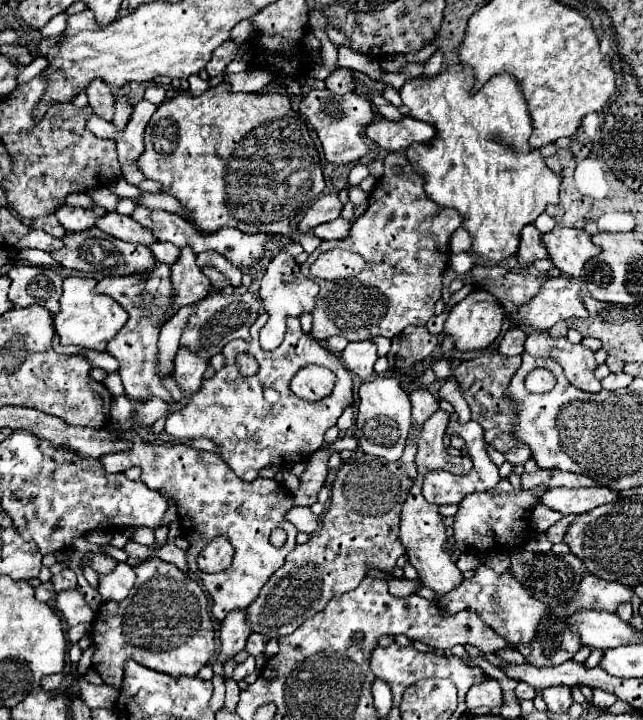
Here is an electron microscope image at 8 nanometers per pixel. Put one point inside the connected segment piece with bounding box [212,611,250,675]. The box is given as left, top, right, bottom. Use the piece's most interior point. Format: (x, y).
(234, 630)

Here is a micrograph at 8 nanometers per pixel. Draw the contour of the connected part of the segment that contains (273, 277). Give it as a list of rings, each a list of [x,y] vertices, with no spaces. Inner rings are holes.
[[[280,251],[268,265],[262,281],[260,281],[260,291],[258,291],[258,297],[262,301],[262,307],[264,311],[274,317],[274,315],[280,315],[280,317],[298,317],[302,313],[310,313],[314,309],[314,299],[318,295],[318,285],[310,279],[306,279],[302,273],[300,273],[300,267],[296,265],[294,257],[290,257],[286,251]]]

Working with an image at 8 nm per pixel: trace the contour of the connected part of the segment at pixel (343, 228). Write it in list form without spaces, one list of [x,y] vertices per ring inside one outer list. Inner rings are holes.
[[[338,217],[336,221],[324,223],[322,227],[316,227],[312,233],[320,239],[346,239],[350,235],[350,227],[352,223],[346,221],[344,217]]]

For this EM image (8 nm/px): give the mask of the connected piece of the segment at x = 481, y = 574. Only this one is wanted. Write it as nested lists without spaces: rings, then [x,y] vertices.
[[[480,565],[476,569],[474,577],[464,579],[460,587],[456,587],[454,591],[450,591],[444,597],[438,597],[438,601],[446,605],[446,609],[442,609],[442,611],[448,615],[458,613],[460,609],[470,609],[470,611],[478,613],[480,619],[484,623],[488,623],[490,627],[494,627],[494,631],[498,631],[498,635],[502,635],[510,645],[530,643],[530,639],[534,639],[534,635],[536,635],[540,619],[548,611],[548,607],[542,601],[534,599],[514,579],[514,575],[510,575],[510,571],[506,575],[494,575],[494,571],[490,571],[484,565]]]

